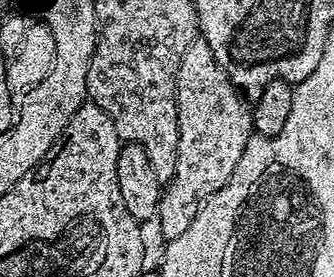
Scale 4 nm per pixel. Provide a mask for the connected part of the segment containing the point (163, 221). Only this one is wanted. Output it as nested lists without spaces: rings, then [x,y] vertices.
[[[201,37],[181,56],[175,100],[179,118],[177,169],[171,182],[163,187],[157,216],[159,231],[167,241],[181,237],[193,225],[193,217],[197,217],[203,200],[217,193],[233,177],[233,169],[237,169],[237,161],[241,161],[241,153],[245,153],[245,145],[253,134],[252,108],[243,104],[245,99],[239,88],[231,84],[225,69],[217,65],[213,49]]]

